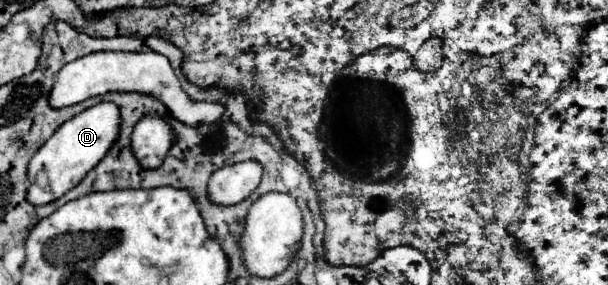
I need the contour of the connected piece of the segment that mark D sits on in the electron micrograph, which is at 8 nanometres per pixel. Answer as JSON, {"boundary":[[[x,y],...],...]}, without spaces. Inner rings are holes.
{"boundary":[[[98,103],[80,115],[72,117],[64,125],[56,129],[56,133],[34,153],[34,157],[28,163],[28,179],[32,181],[26,193],[28,203],[32,205],[46,205],[54,199],[62,197],[66,191],[76,187],[90,169],[94,169],[100,159],[108,153],[112,143],[118,137],[118,125],[120,125],[120,113],[114,103]],[[44,173],[48,183],[46,187],[40,187],[34,179],[36,175]]]}

